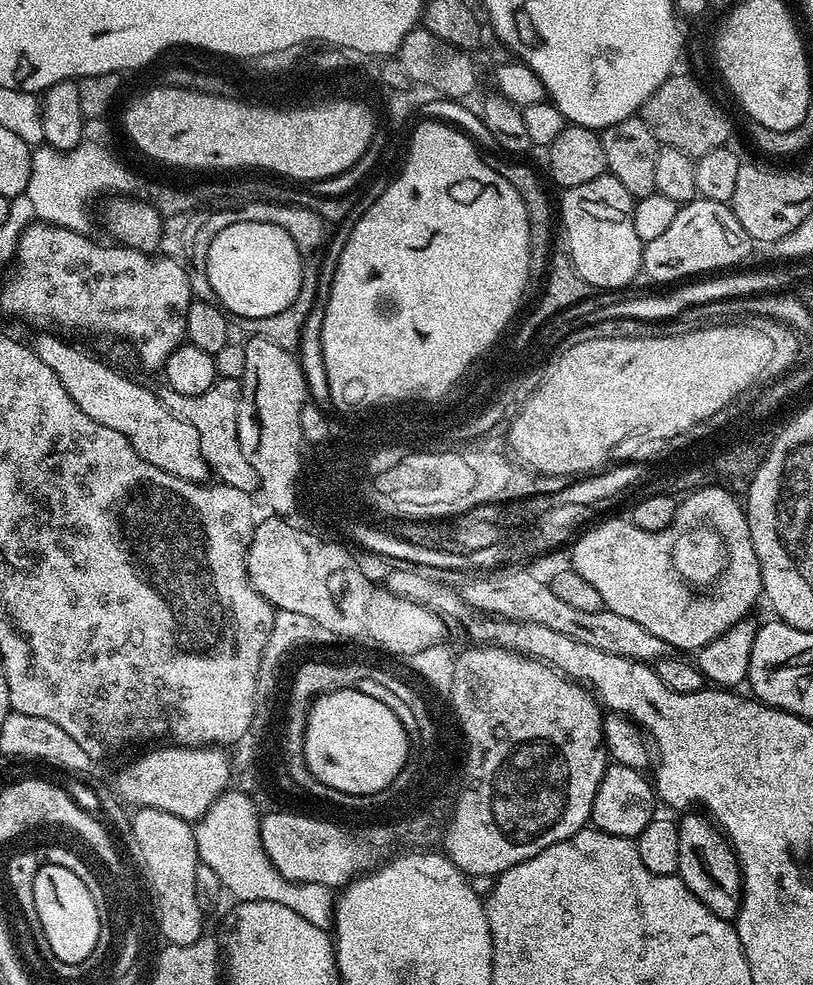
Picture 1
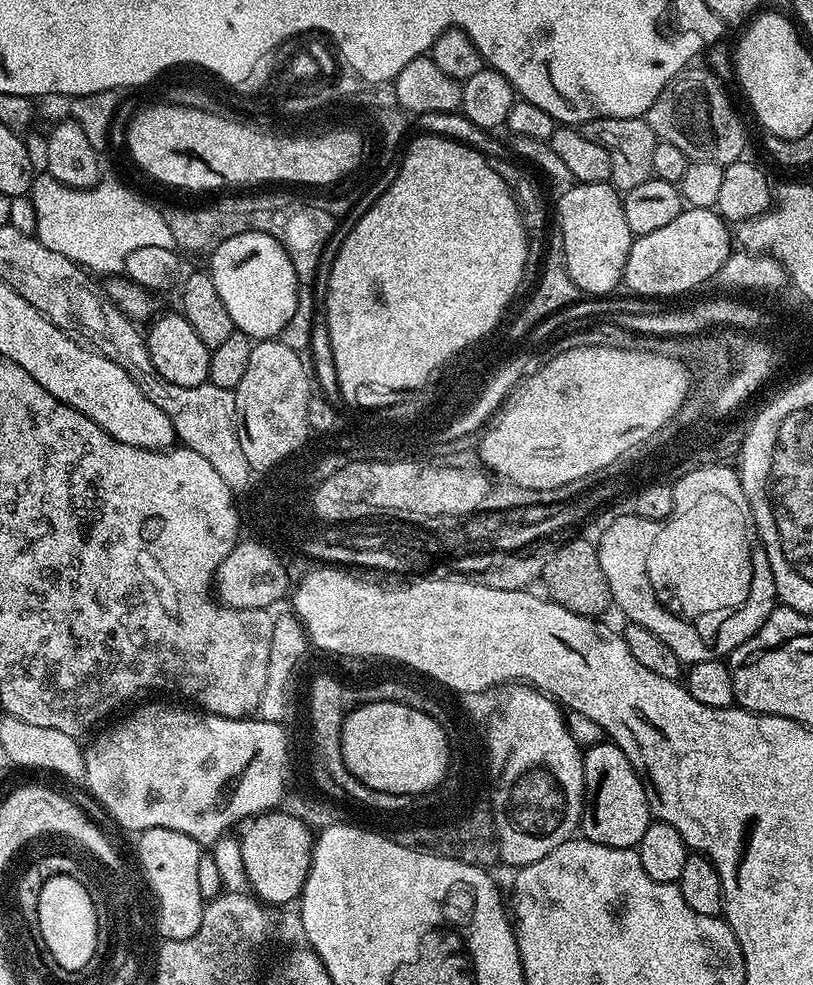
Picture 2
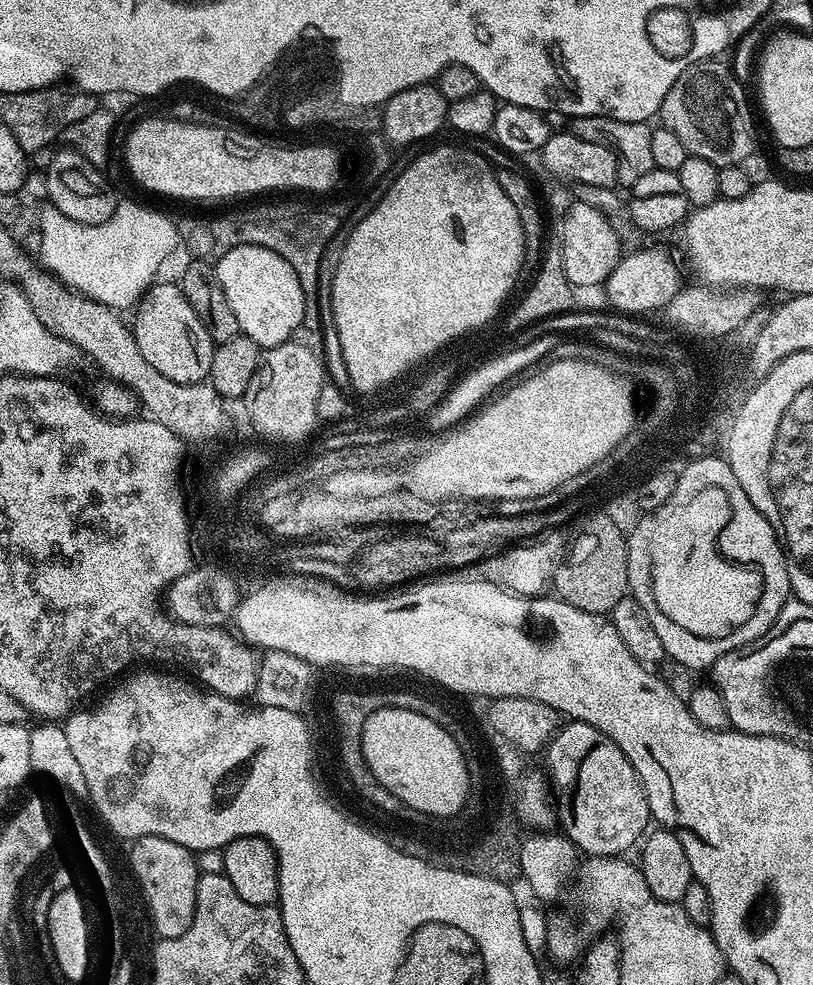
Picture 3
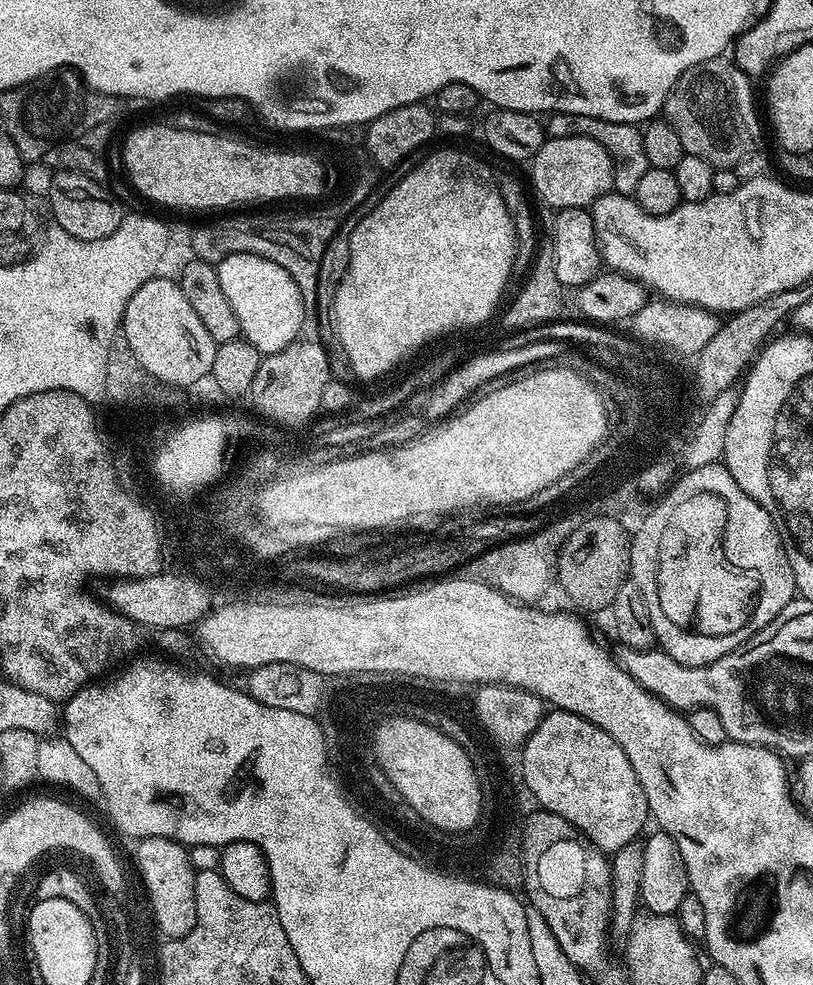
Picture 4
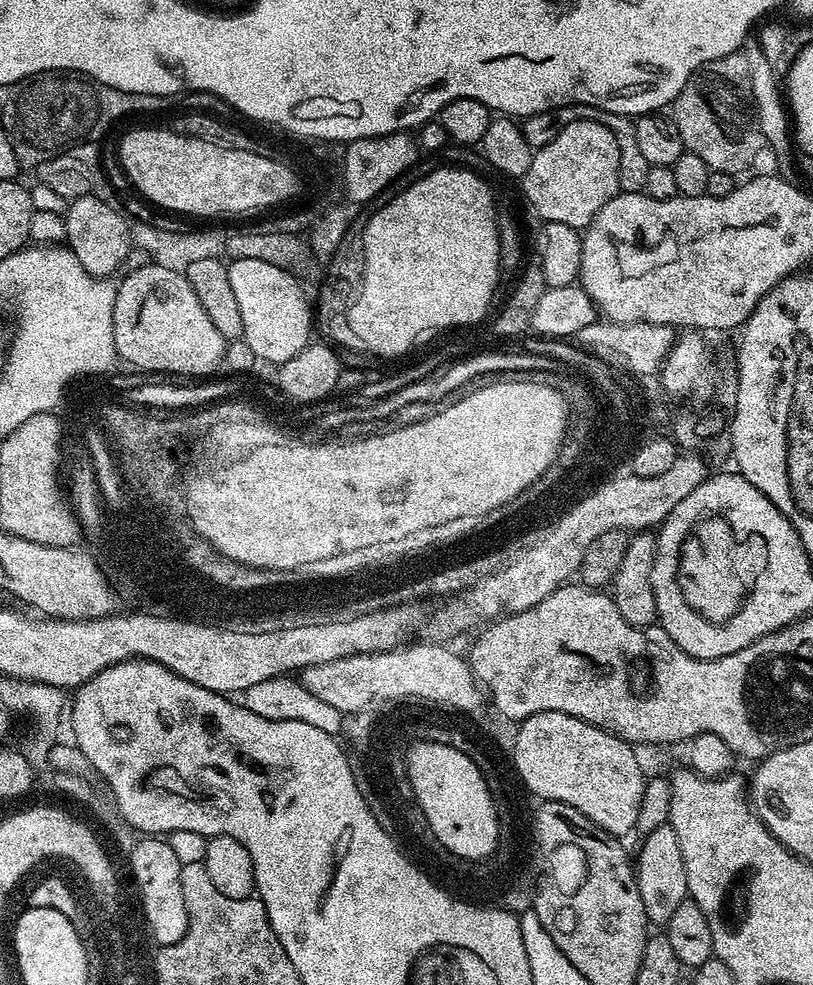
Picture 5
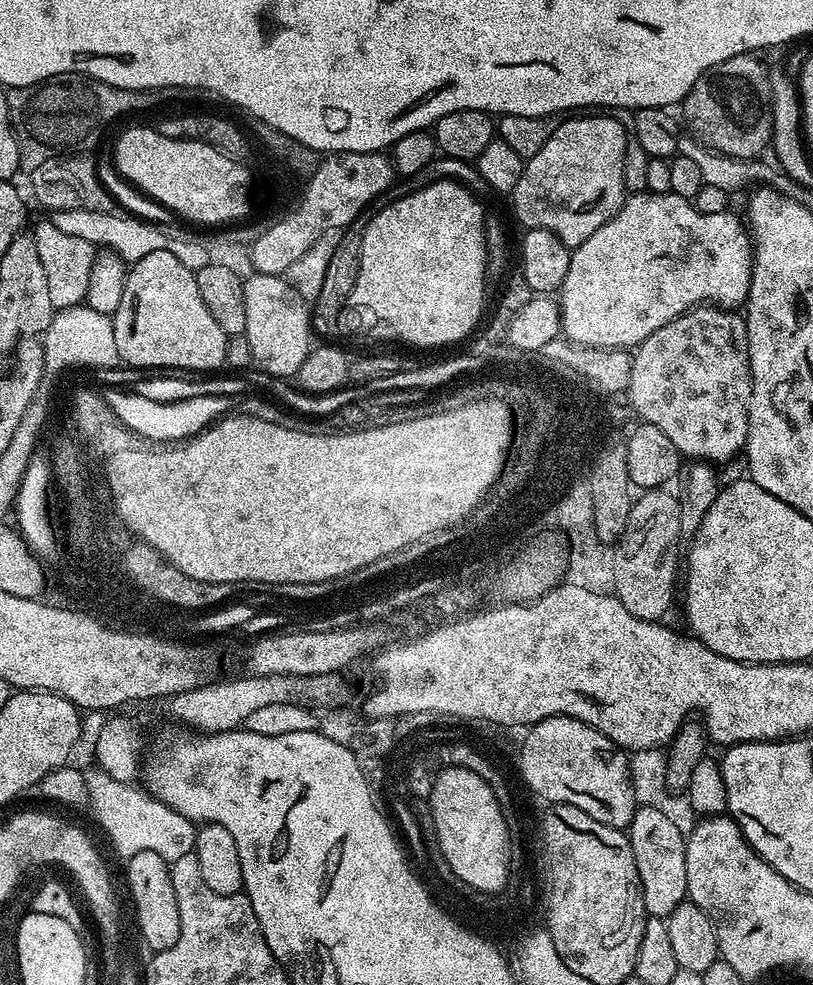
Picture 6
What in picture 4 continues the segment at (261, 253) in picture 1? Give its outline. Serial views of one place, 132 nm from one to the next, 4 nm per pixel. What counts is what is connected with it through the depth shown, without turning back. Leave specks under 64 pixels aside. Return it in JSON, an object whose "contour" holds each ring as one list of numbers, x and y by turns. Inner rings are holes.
{"contour":[[234,253,216,265,216,273,218,282,222,282,222,290,226,293,226,298,230,298,230,306,234,306,234,314,238,314,243,339,249,340,260,353,277,352,298,339,304,317,302,294,294,278,290,278,290,274,278,266,278,263,267,261,266,258,254,254]]}

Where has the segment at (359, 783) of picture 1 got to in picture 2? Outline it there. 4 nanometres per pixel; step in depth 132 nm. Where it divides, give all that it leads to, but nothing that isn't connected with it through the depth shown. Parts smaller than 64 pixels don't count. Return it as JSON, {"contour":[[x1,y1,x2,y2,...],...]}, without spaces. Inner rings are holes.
{"contour":[[376,701,353,709,341,727,345,766,374,790,418,795,439,788,449,775,449,733,422,710,394,701]]}

